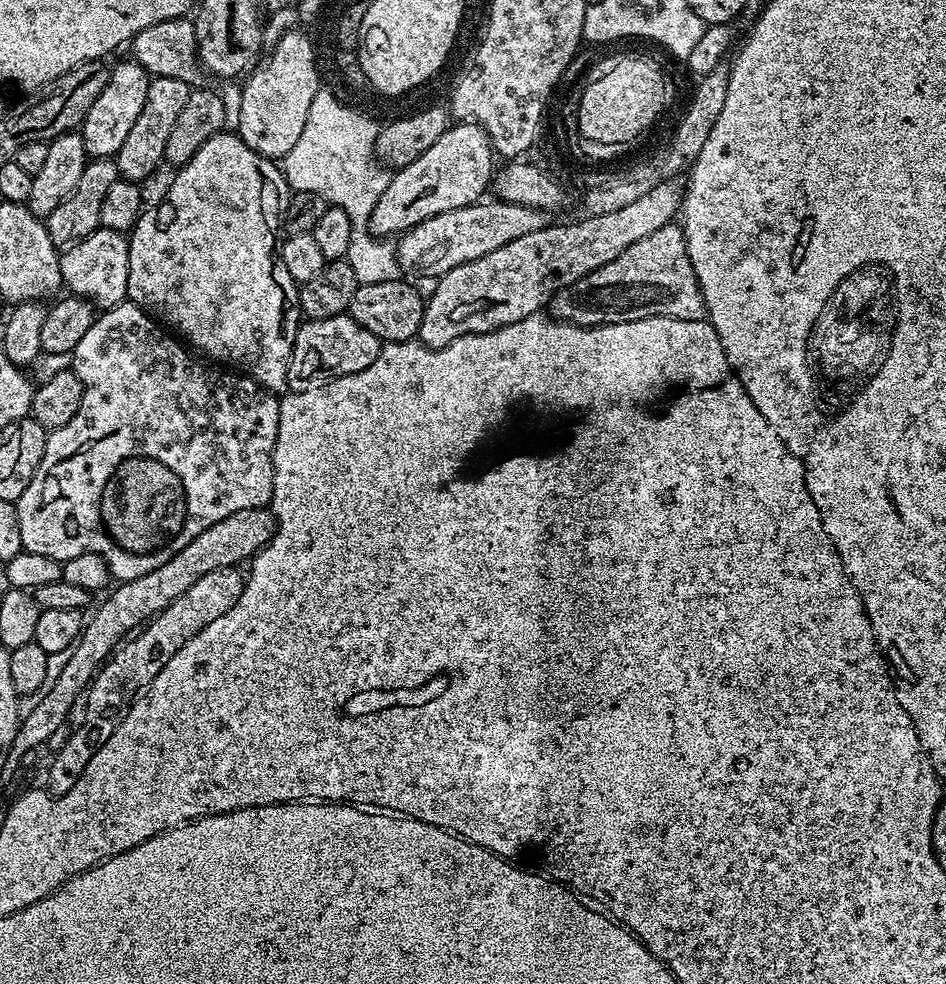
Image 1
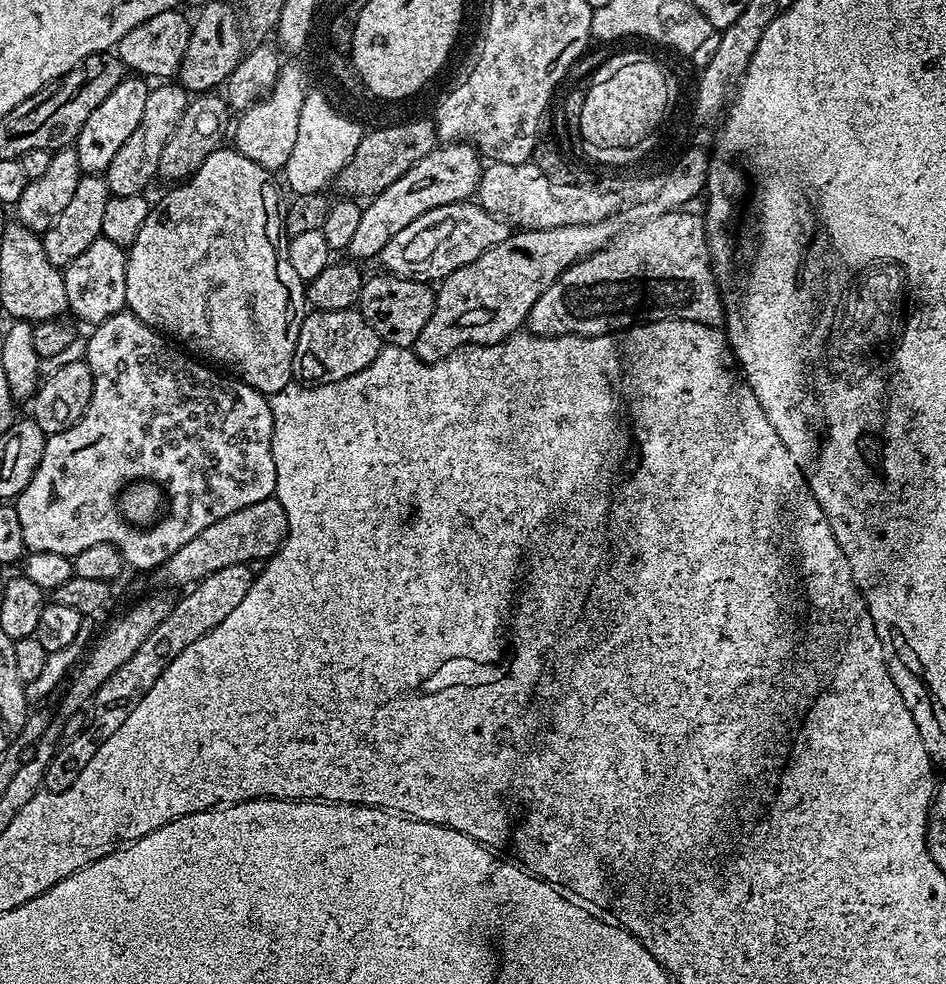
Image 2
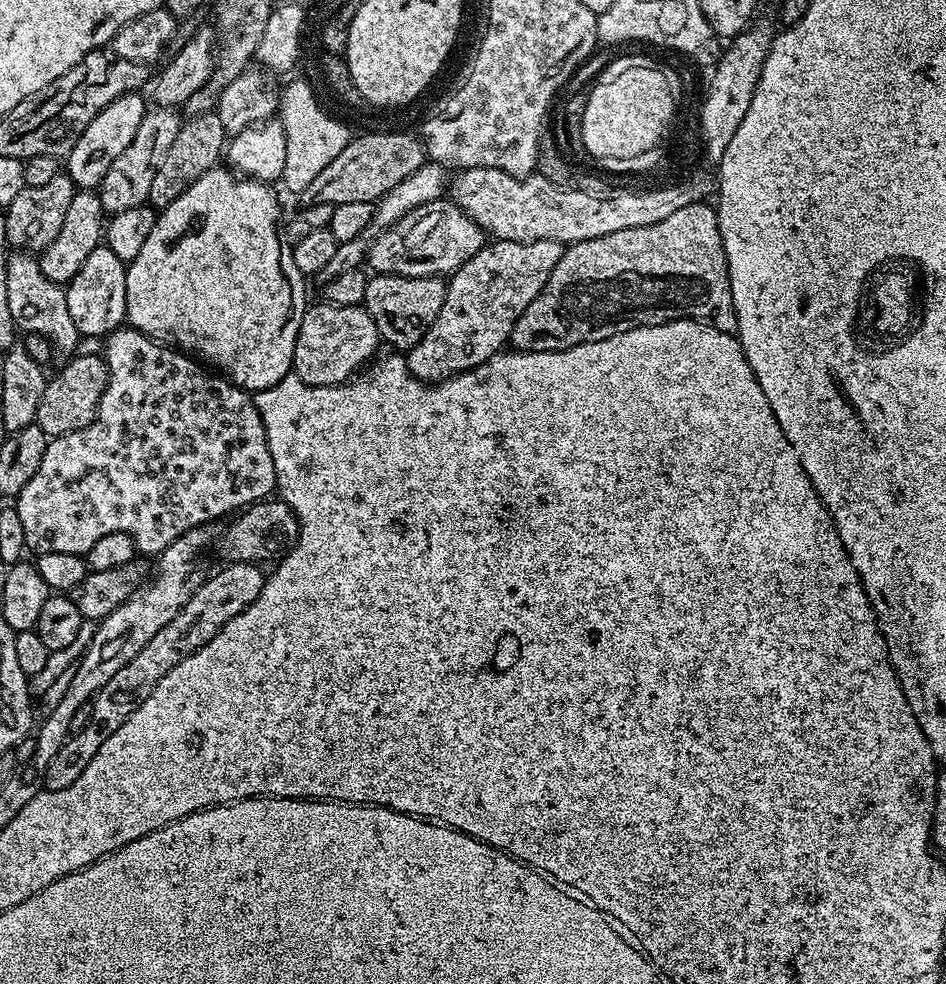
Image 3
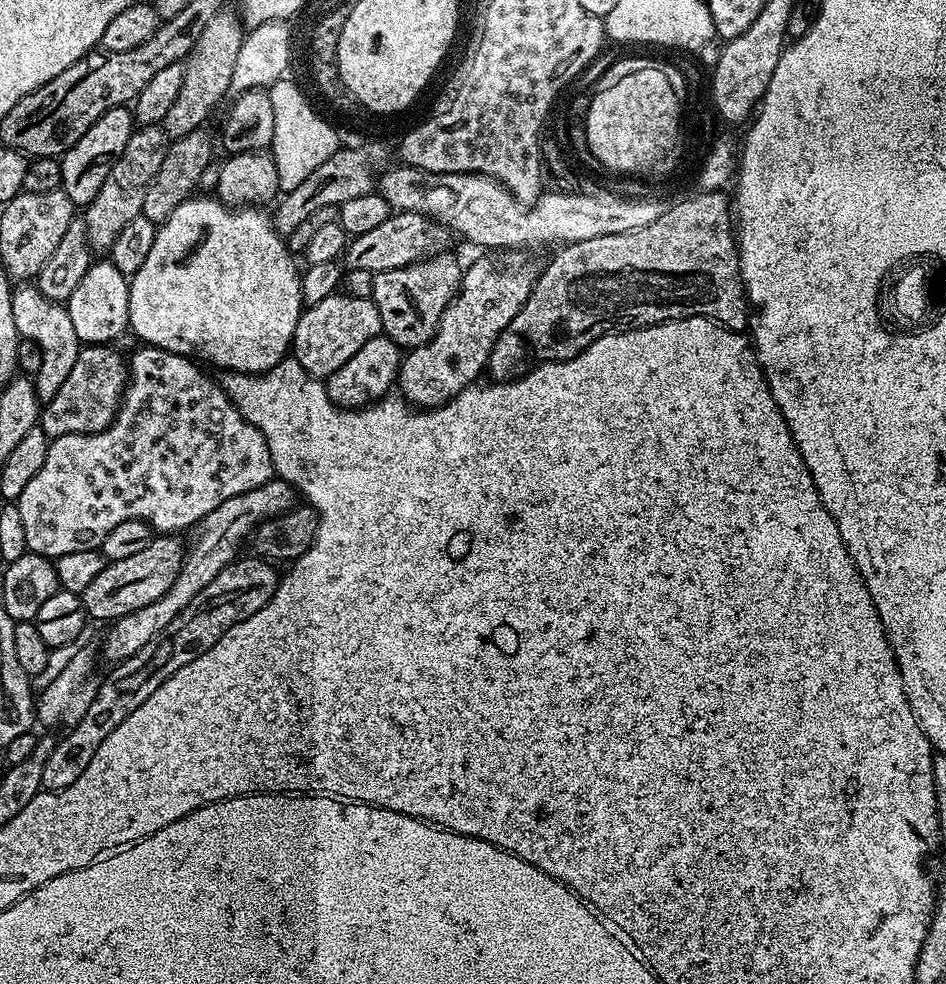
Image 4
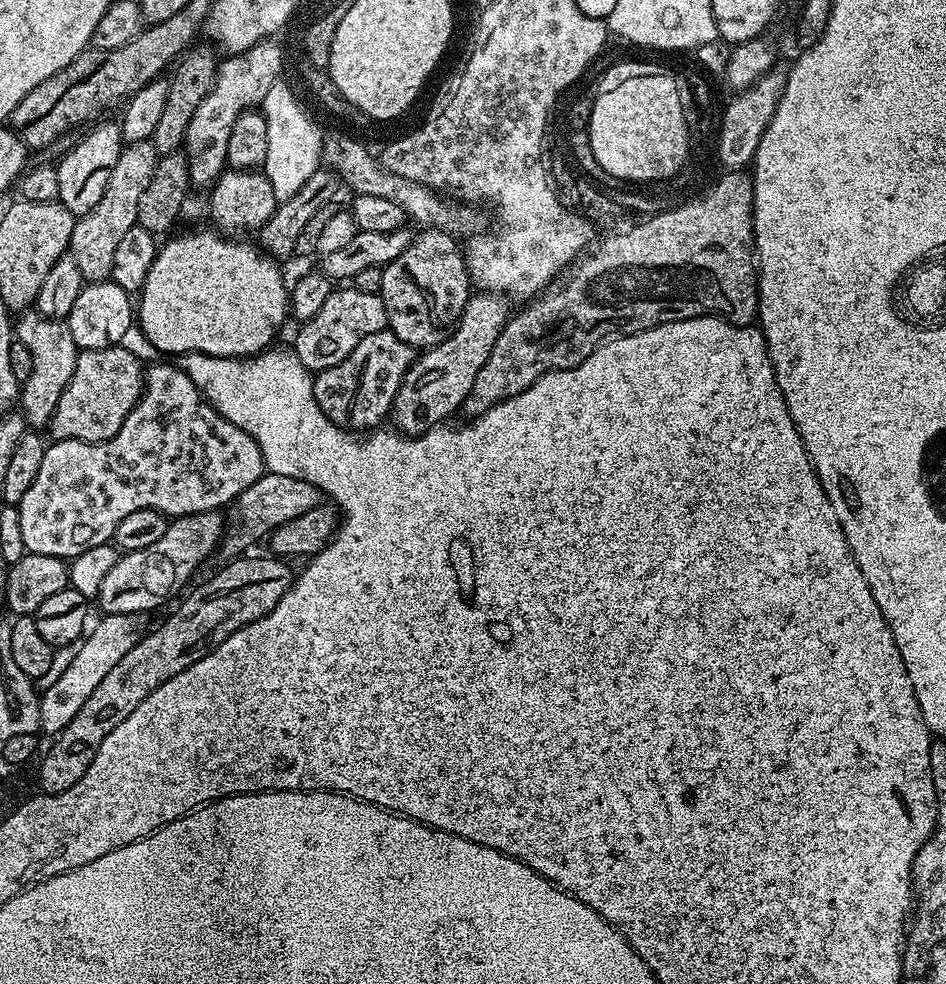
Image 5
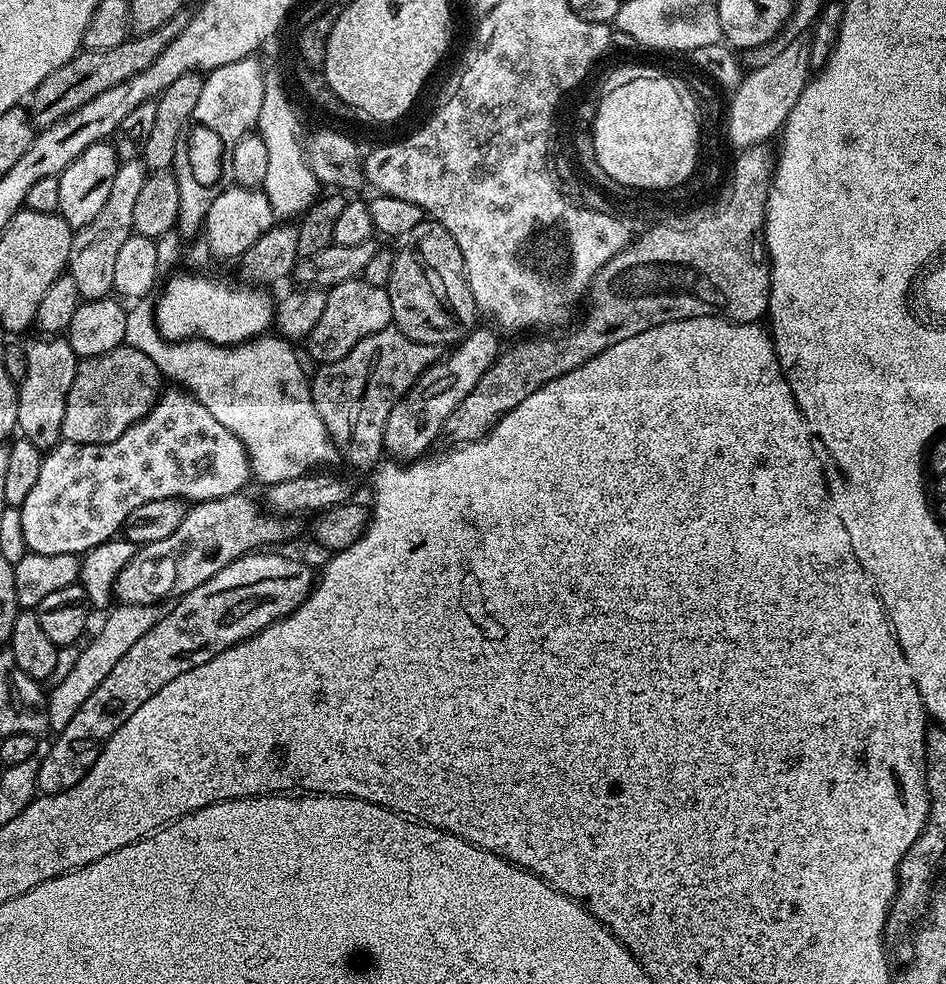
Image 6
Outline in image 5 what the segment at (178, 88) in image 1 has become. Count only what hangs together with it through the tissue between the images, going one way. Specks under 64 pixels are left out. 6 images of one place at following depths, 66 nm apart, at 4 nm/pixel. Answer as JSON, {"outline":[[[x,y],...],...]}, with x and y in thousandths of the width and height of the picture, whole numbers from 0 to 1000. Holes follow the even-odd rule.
{"outline":[[[158,143],[135,146],[121,168],[121,173],[116,173],[116,185],[112,185],[108,202],[100,207],[99,213],[95,213],[95,217],[81,223],[74,259],[82,268],[89,287],[113,285],[117,282],[124,249],[127,249],[128,243],[136,237],[137,232],[145,229],[146,204],[150,202],[154,189],[159,189],[159,181],[163,181],[166,162],[165,150]]]}

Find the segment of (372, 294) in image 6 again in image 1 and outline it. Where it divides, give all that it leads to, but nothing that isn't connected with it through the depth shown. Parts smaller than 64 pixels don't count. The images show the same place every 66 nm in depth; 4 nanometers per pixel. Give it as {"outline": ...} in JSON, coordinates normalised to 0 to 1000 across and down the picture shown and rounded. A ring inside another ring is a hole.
{"outline":[[[367,319],[360,321],[340,323],[339,325],[322,324],[317,330],[311,343],[311,356],[307,360],[307,372],[304,373],[304,398],[322,398],[329,394],[335,394],[344,390],[346,386],[362,384],[366,380],[378,380],[378,376],[387,376],[395,364],[400,364],[404,348],[387,331],[378,331],[374,323]]]}

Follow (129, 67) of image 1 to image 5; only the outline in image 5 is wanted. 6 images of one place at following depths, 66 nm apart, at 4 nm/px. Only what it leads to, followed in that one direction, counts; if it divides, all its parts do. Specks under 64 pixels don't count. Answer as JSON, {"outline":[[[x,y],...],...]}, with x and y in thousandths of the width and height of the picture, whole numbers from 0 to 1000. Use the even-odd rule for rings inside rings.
{"outline":[[[122,121],[109,122],[98,125],[92,131],[94,134],[58,168],[62,204],[81,222],[95,217],[95,213],[99,213],[100,207],[108,202],[112,185],[116,185],[116,173],[121,173],[121,168],[133,149],[126,125]]]}

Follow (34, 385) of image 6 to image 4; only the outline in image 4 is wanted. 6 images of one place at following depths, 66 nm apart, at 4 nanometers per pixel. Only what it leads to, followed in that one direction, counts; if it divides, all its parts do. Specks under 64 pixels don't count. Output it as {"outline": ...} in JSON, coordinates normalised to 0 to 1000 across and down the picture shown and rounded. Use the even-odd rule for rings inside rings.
{"outline":[[[21,291],[13,298],[15,307],[15,331],[19,331],[22,343],[32,348],[40,348],[44,356],[44,372],[40,372],[37,380],[38,399],[44,409],[50,409],[61,400],[66,388],[70,388],[78,367],[87,353],[82,339],[78,339],[78,330],[74,327],[71,312],[61,306],[54,306],[41,297],[38,291]]]}

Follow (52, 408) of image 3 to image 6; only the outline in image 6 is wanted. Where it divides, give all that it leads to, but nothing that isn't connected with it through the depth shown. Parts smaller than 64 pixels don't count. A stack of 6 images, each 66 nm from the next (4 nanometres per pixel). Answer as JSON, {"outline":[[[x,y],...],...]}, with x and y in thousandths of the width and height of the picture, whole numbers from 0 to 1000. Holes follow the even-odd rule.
{"outline":[[[128,352],[112,360],[90,362],[80,371],[78,392],[70,400],[70,421],[66,424],[64,448],[73,451],[115,451],[121,445],[129,445],[137,433],[142,433],[165,412],[171,397],[171,383],[167,372],[150,356]]]}

